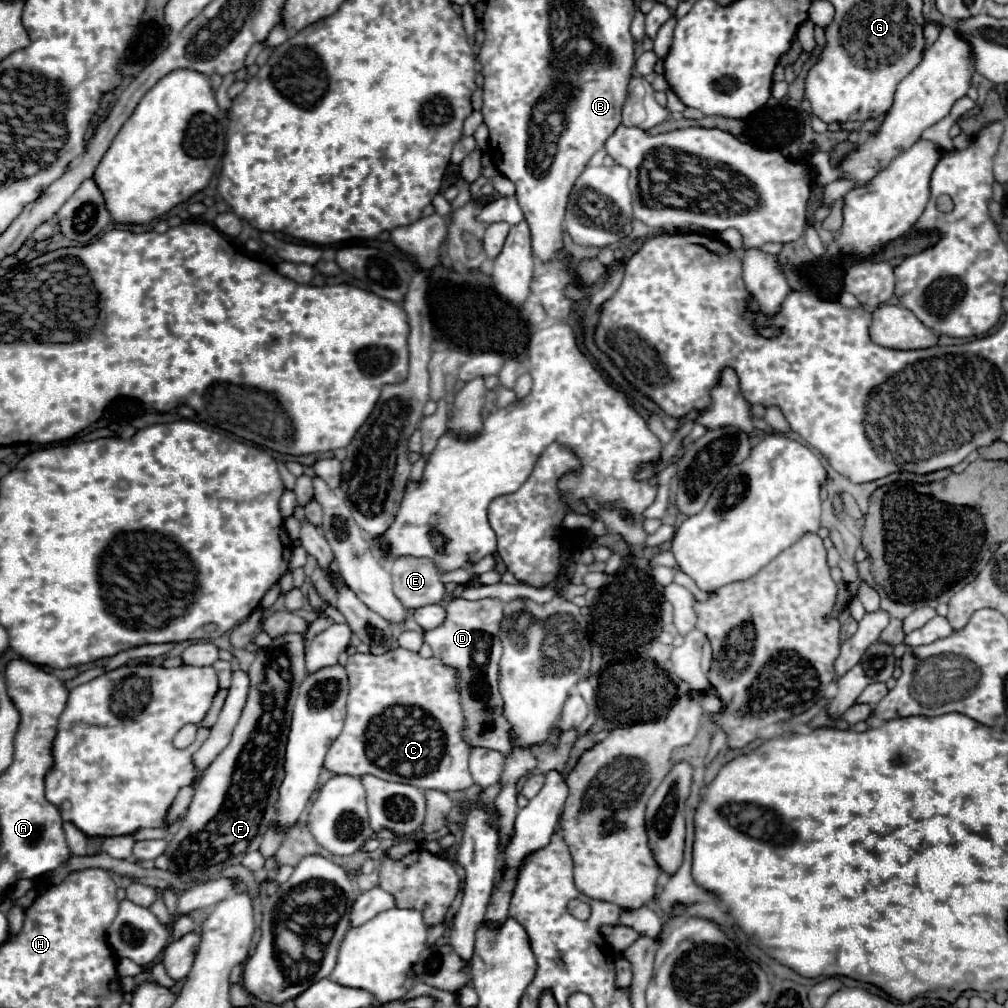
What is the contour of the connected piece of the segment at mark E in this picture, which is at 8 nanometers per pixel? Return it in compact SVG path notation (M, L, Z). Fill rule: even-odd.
M399 556L391 568L393 592L405 608L421 608L439 604L445 596L445 584L439 580L439 570L429 558Z

